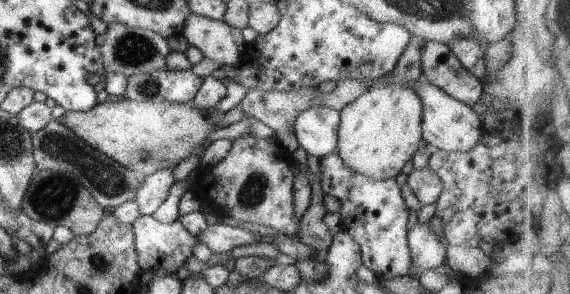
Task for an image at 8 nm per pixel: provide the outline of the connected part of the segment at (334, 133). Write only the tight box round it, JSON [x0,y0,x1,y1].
[294,106,340,159]

